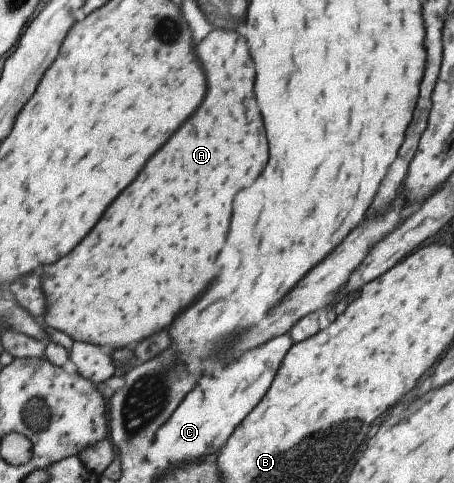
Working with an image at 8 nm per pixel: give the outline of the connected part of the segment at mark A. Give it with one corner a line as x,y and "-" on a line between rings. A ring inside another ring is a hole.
215,28
195,47
195,55
201,61
203,71
205,71
205,79
207,79
207,93
205,93
205,99
201,101
201,105
197,107
197,111
167,139
167,143
161,149
157,149
147,159
147,163
143,165
139,175
113,199
113,203
109,205
109,213
101,215
97,225
85,235
85,239
81,239
81,243
73,249
73,253
67,253
59,261
41,267
41,291
43,291
45,303
47,303
46,310
42,315
43,321
46,327
62,331
74,342
93,343
96,346
105,345
105,347
117,349
117,347
127,347
129,343
137,343
137,341
141,341
141,339
145,339
145,337
149,337
161,329
167,329
171,325
171,321
175,319
175,315
179,311
183,311
195,297
199,297
199,293
203,293
207,289
207,285
213,281
213,277
217,275
217,265
213,265
213,263
215,263
217,251
221,249
221,245
225,241
225,233
229,227
227,219
231,213
231,197
237,189
251,185
267,161
267,143
265,143
265,135
263,135
261,115
259,115
259,109
257,109
255,99
253,99
255,71
253,71
253,61
249,57
245,39
233,31

